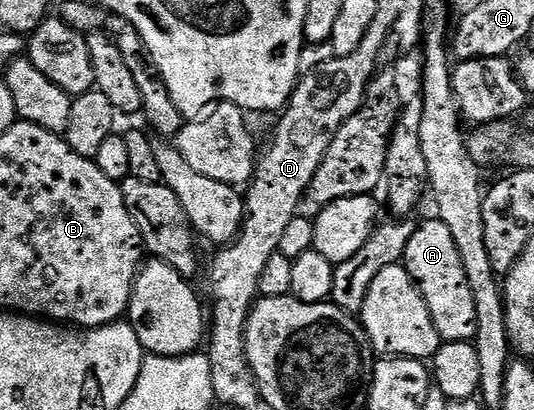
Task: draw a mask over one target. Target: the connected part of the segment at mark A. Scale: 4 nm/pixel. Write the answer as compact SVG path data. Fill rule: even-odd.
M437 220L419 225L406 245L404 265L424 296L424 304L428 304L439 339L442 342L473 342L476 304L472 300L472 288L468 288L468 276L464 276L464 264L460 264L460 252L456 252L456 243L446 225Z

